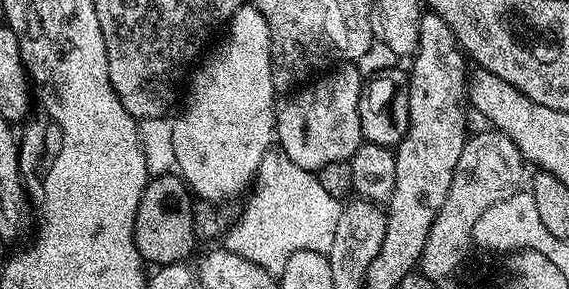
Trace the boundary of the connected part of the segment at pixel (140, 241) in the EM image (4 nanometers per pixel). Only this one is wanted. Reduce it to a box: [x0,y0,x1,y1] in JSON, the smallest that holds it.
[134,174,196,265]

